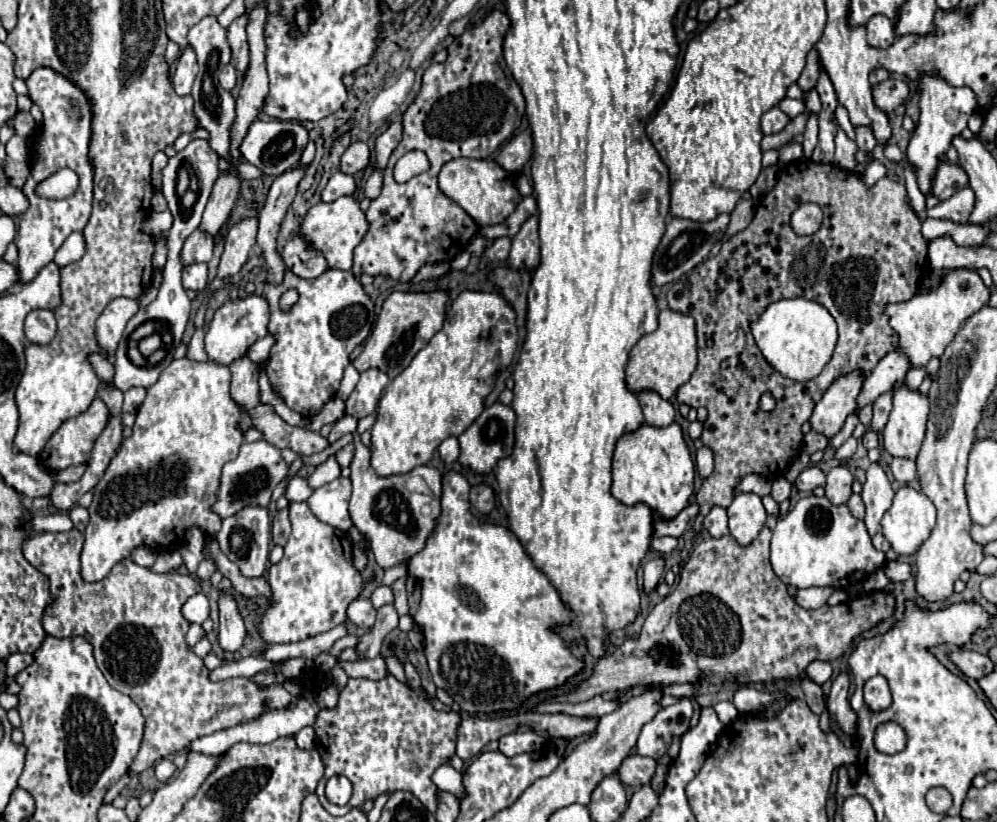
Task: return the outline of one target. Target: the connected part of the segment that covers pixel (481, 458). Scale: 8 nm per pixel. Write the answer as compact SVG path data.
M494 403L490 407L486 407L480 417L476 419L476 423L472 423L460 437L460 465L476 471L476 473L488 473L494 469L494 465L498 463L498 459L508 457L512 453L514 447L514 423L516 423L516 415L512 411L510 405L504 403Z

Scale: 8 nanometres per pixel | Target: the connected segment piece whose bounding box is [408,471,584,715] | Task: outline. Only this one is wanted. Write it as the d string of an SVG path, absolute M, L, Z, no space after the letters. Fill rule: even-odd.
M446 471L442 475L442 511L440 519L436 519L436 531L432 531L424 549L410 559L408 567L408 575L420 579L422 593L414 621L424 633L424 655L432 681L436 687L444 689L464 713L514 711L530 695L560 687L566 679L576 675L584 663L574 657L570 647L554 633L556 625L570 623L570 615L548 577L532 565L532 559L510 529L472 515L468 491L470 483L462 473Z

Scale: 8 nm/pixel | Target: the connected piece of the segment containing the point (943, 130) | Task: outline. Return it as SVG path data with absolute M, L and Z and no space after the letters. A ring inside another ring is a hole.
M920 73L920 77L914 81L918 97L920 97L920 119L912 133L910 145L908 145L908 163L916 165L916 179L920 185L920 191L928 197L930 195L930 183L934 177L934 171L938 167L938 155L946 153L946 149L952 145L952 137L960 135L962 129L966 129L968 117L978 109L976 95L968 87L952 87L938 75Z

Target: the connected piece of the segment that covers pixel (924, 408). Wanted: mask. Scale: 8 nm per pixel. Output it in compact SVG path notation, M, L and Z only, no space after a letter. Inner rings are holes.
M906 385L894 395L894 409L882 431L884 447L890 455L906 459L918 457L926 433L928 411L928 397L918 391L908 391Z

